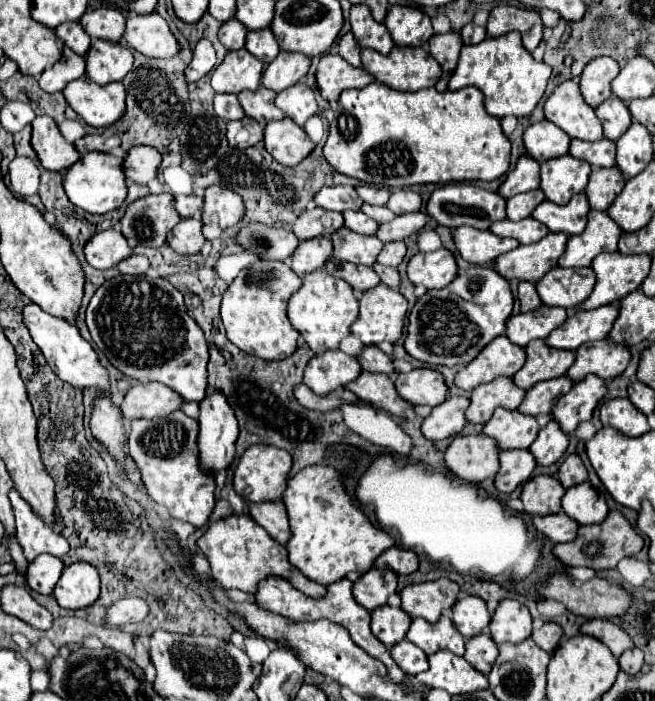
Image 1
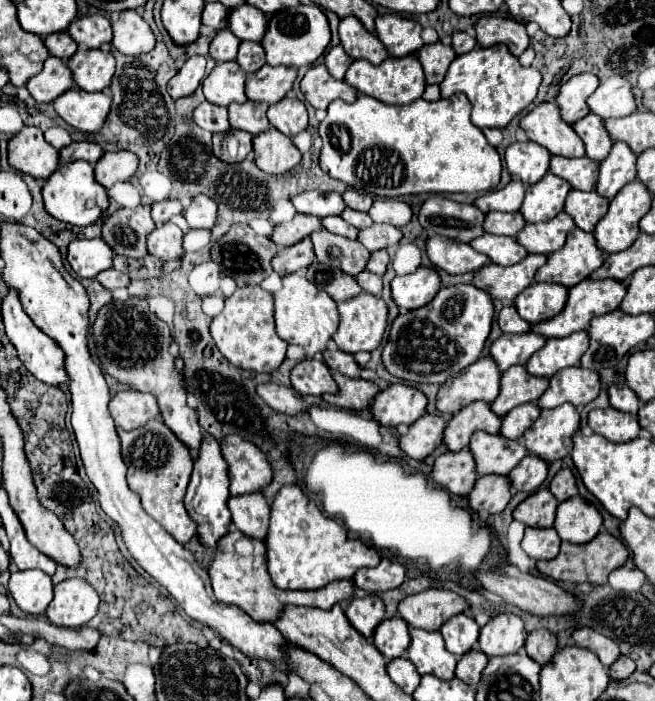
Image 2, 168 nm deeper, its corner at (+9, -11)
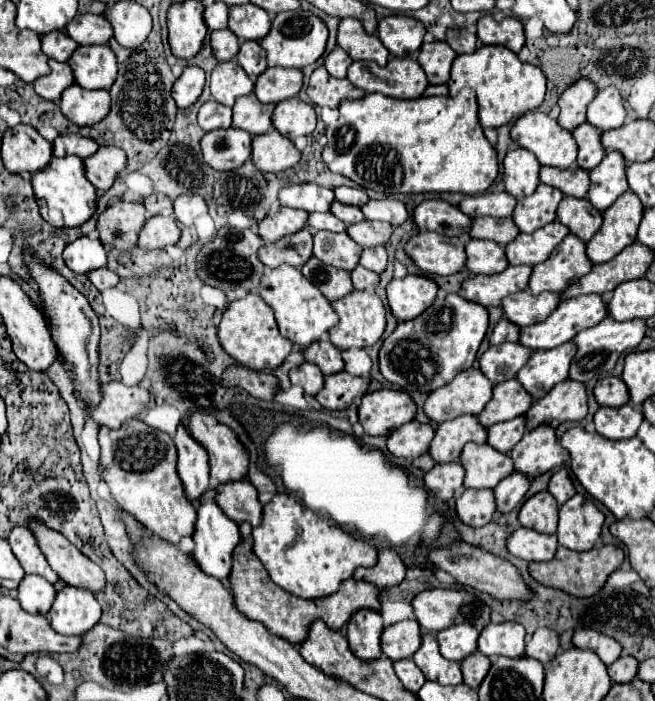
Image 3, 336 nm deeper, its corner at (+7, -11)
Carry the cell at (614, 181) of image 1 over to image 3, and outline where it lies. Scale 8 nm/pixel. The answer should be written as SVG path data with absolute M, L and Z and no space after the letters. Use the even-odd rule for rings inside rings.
M565 196L557 208L557 220L567 226L571 234L587 242L597 232L603 218L601 212L591 208L585 200L573 200Z

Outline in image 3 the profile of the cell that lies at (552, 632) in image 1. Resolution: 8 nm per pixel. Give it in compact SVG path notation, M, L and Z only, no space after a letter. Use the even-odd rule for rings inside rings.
M539 628L527 642L527 656L547 664L559 650L559 636L549 628Z

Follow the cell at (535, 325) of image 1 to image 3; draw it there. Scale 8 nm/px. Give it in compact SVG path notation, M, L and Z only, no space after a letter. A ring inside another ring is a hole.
M519 342L499 344L499 348L491 346L479 358L479 370L493 384L499 384L503 380L515 378L515 374L527 364L529 356L531 356L531 352L527 352L527 348L523 348Z

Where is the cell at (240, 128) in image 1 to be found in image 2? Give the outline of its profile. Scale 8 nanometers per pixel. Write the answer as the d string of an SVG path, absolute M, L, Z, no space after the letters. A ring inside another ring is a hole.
M241 130L213 134L213 154L227 164L241 162L253 150L251 140L253 140L253 136L249 136L249 132L241 132Z

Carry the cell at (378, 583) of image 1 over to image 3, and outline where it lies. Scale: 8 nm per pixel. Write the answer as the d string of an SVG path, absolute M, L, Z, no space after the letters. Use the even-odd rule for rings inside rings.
M357 612L347 624L347 640L351 652L359 660L377 660L381 658L379 636L383 632L383 622L377 612Z

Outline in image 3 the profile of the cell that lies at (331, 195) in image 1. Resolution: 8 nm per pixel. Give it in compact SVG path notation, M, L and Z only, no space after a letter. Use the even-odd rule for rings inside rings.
M289 184L279 190L279 202L283 206L299 208L305 212L329 212L333 200L333 190L317 184Z

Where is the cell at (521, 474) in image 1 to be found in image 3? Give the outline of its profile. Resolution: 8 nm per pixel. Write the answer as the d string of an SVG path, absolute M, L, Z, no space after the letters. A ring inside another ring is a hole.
M465 490L455 500L455 514L457 514L457 518L463 524L467 524L471 528L485 526L493 518L493 514L495 514L493 492Z

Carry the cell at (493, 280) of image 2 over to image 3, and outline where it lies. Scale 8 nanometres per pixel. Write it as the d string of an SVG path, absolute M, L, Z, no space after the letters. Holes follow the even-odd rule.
M507 266L499 274L479 274L471 276L461 284L461 294L465 300L477 302L485 308L499 306L503 296L521 292L527 288L531 276L531 266Z

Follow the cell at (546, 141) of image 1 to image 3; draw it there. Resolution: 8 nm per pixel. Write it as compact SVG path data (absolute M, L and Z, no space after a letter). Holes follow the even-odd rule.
M517 148L513 152L507 152L503 160L503 184L505 192L513 198L521 200L525 196L531 196L539 184L539 162L531 152L525 148Z

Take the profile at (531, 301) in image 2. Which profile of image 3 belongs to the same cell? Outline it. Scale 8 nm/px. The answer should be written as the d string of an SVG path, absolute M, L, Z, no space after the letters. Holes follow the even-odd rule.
M523 290L505 296L501 308L503 308L503 316L509 322L513 322L519 328L525 328L545 320L557 308L557 304L559 300L555 300L553 292L543 292L539 296L533 296L531 292Z

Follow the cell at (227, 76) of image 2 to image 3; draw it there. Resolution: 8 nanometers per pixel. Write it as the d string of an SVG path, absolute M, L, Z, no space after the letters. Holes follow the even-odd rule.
M219 62L211 72L211 94L217 102L225 106L233 106L239 96L247 96L253 92L255 82L245 74L245 70L235 62Z

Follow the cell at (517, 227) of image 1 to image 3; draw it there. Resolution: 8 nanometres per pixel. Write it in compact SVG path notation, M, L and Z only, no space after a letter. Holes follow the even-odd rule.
M469 240L465 246L467 262L465 268L471 274L497 274L507 268L503 248L489 240Z

